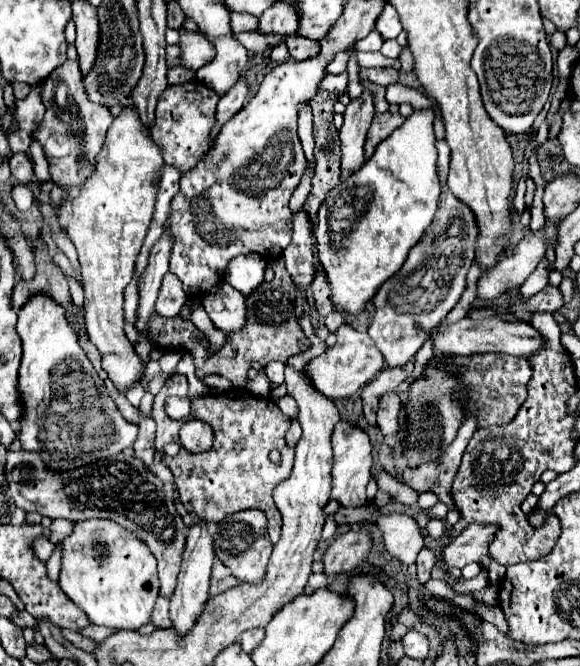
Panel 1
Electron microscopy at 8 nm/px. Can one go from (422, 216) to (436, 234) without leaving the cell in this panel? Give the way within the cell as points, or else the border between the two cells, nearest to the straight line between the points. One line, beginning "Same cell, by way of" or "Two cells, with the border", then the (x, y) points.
Two cells, with the border (397, 272), (404, 265), (410, 250), (420, 241), (420, 238), (422, 238), (424, 232), (435, 218), (441, 196), (441, 182), (438, 178), (437, 164)

